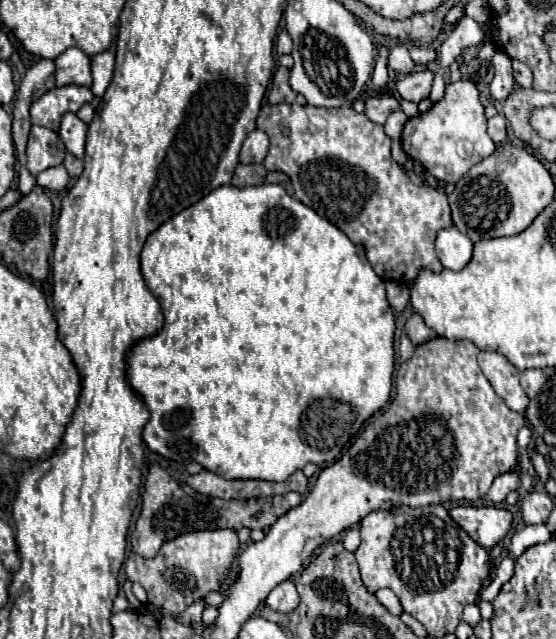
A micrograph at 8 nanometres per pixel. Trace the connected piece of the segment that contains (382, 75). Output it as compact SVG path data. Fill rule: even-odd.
M380 47L380 55L376 59L376 67L374 67L374 73L372 73L372 85L374 85L374 89L382 89L388 83L386 55L388 55L388 49L386 47Z

